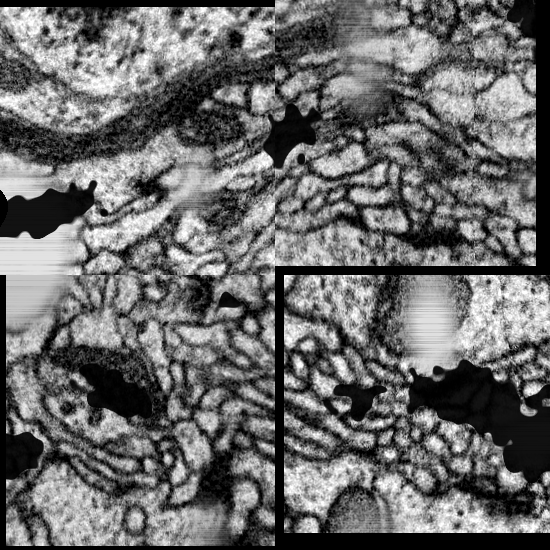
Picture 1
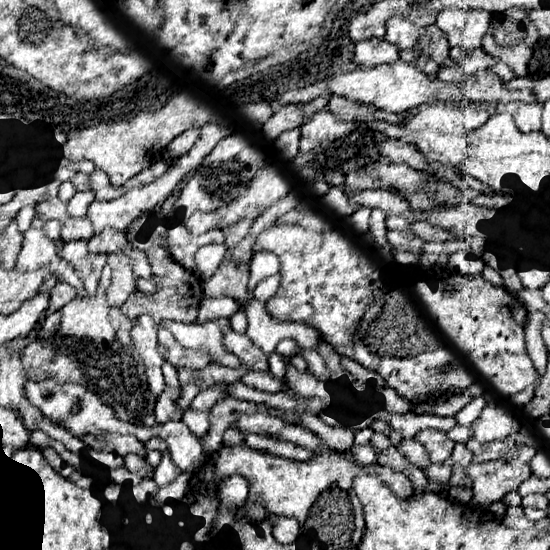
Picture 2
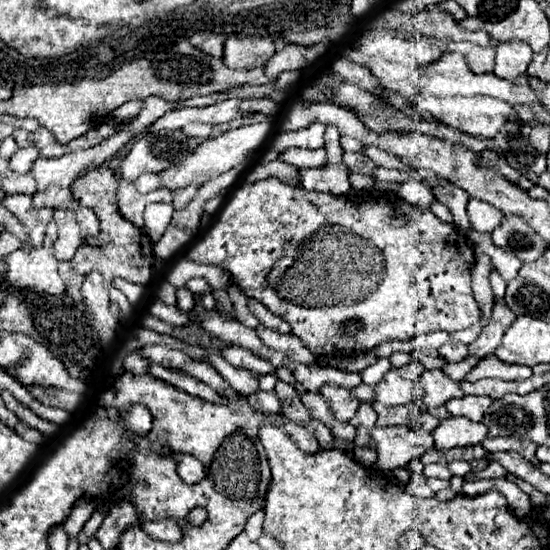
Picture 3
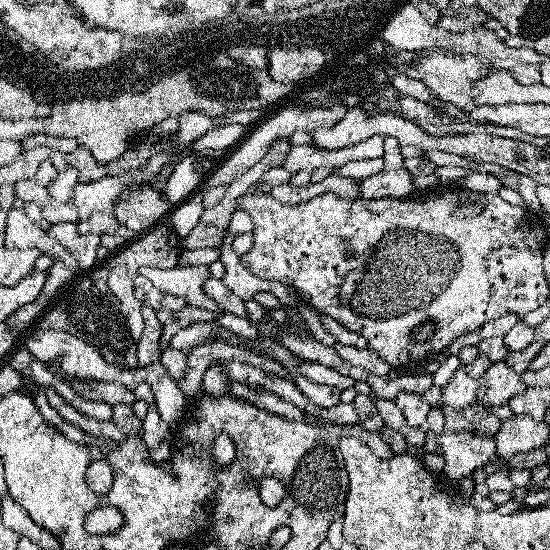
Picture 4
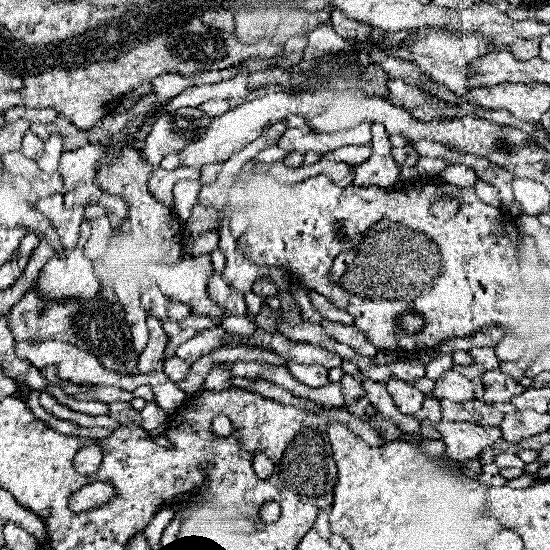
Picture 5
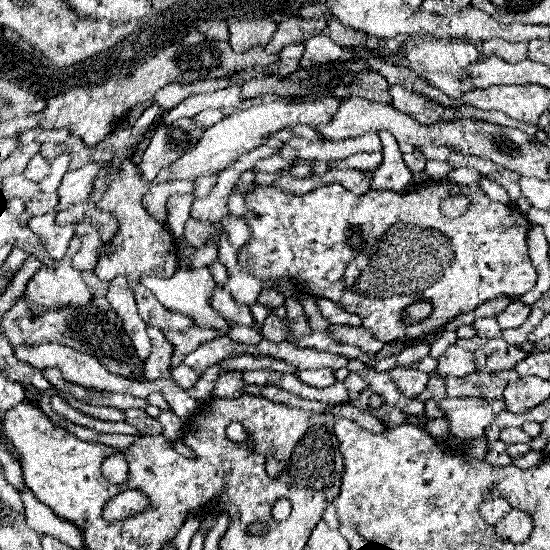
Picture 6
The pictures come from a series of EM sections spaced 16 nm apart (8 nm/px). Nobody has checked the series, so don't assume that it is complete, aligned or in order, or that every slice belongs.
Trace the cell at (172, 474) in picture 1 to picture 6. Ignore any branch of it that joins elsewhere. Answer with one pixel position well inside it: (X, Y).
(173, 424)

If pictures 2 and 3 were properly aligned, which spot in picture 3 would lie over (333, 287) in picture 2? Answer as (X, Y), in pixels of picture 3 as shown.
(246, 236)

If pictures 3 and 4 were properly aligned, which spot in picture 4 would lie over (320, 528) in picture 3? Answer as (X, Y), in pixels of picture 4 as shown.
(395, 533)

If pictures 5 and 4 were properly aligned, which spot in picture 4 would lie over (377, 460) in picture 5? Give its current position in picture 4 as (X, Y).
(385, 471)

